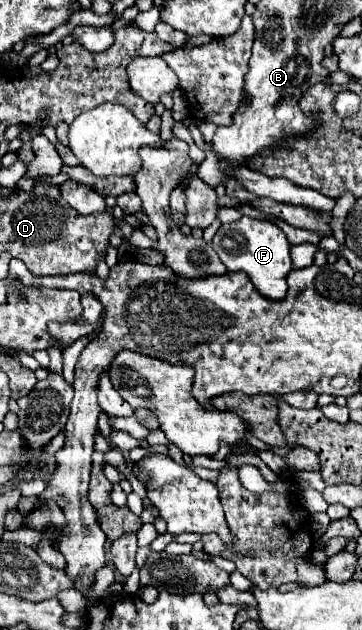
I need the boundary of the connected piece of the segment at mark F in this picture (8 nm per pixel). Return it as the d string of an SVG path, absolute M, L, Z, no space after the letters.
M243 216L237 222L231 224L221 224L213 242L215 252L219 254L221 262L227 266L227 270L243 270L265 298L281 300L287 294L287 274L293 270L291 266L291 256L289 256L289 240L285 232L267 220L255 220L249 216Z

